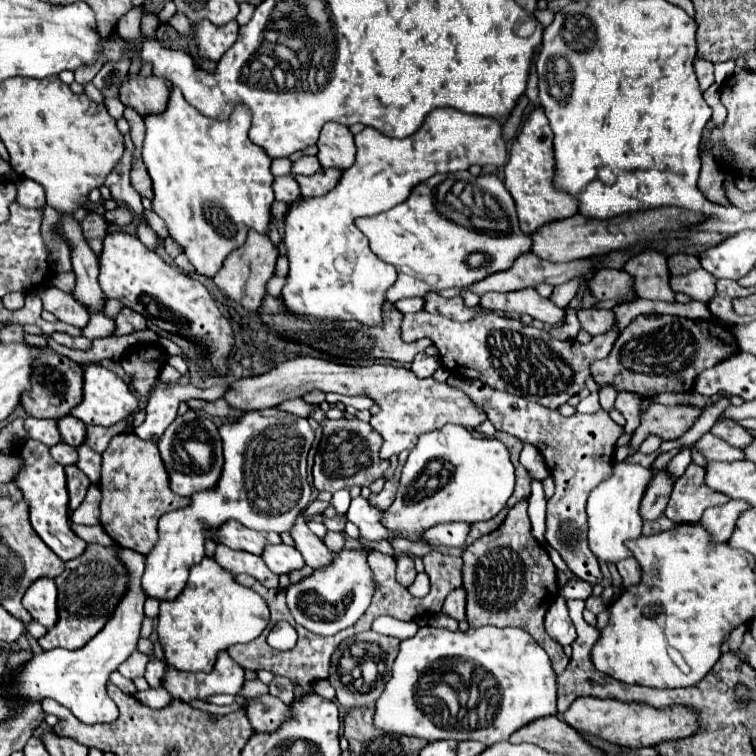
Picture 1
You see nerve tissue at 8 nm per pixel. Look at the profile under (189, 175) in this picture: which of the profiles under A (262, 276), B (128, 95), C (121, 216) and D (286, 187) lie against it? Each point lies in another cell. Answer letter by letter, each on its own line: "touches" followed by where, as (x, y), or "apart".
A: touches (238, 248)
B: touches (166, 105)
C: apart
D: touches (273, 189)

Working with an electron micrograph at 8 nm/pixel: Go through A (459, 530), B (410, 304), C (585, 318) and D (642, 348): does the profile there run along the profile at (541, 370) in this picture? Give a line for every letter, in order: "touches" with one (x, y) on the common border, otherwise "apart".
A: apart
B: touches (413, 311)
C: touches (610, 328)
D: touches (633, 319)

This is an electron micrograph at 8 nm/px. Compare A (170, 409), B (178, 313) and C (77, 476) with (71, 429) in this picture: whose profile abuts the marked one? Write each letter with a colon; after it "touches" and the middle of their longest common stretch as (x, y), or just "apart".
A: apart
B: apart
C: apart

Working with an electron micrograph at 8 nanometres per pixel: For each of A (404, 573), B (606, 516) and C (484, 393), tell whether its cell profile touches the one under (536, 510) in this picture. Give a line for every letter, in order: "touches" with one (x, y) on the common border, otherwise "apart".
A: apart
B: apart
C: touches (545, 520)

